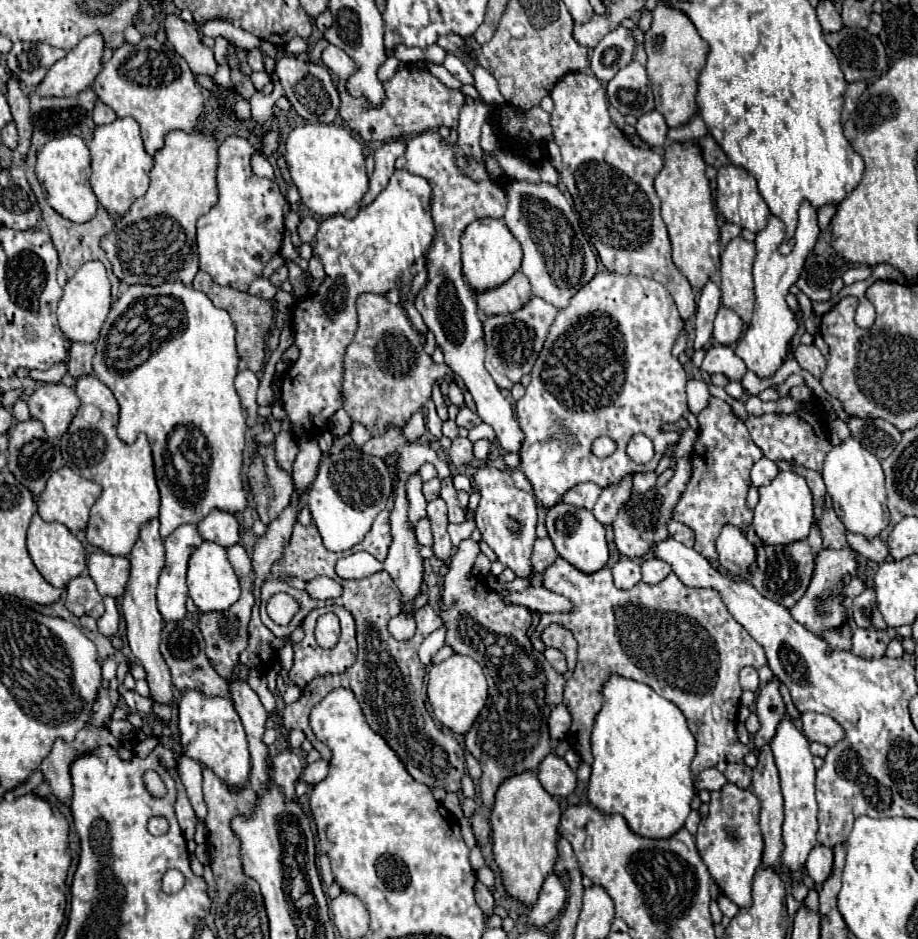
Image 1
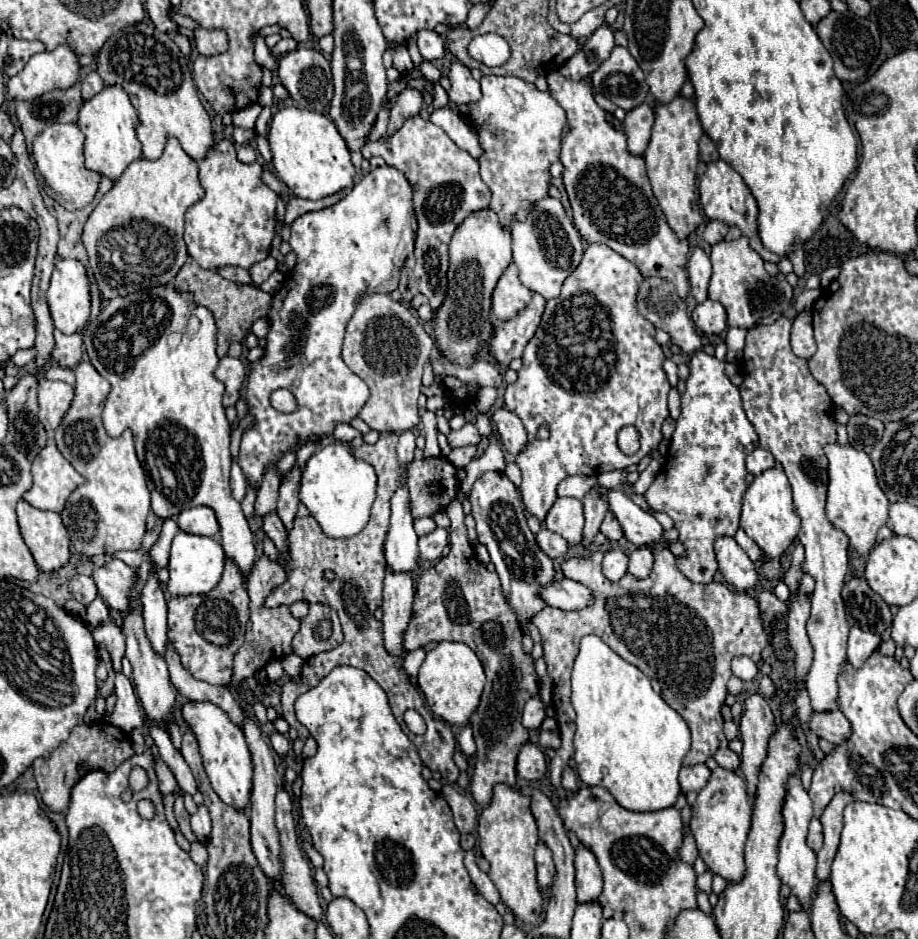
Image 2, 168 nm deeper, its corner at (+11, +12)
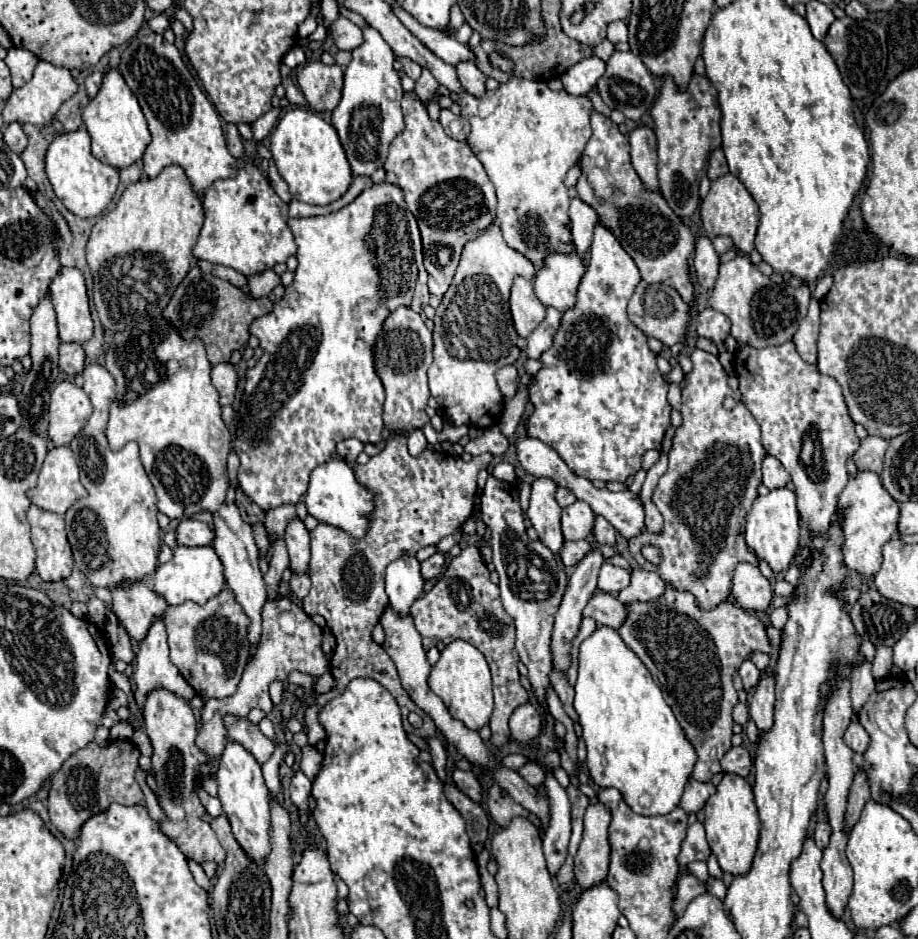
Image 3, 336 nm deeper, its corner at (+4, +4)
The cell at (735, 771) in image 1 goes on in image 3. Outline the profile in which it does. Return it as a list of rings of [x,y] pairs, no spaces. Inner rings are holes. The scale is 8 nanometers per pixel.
[[[743,746],[731,748],[721,758],[721,768],[723,768],[723,772],[731,772],[731,774],[739,774],[739,776],[747,778],[749,770],[751,770],[751,756],[749,756],[747,748],[743,748]]]

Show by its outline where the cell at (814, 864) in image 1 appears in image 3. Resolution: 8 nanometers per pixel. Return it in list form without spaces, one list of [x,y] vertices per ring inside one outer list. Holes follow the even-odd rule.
[[[817,822],[815,832],[813,832],[813,838],[815,838],[815,844],[821,850],[825,850],[827,844],[829,844],[829,838],[831,838],[831,826],[827,822]]]

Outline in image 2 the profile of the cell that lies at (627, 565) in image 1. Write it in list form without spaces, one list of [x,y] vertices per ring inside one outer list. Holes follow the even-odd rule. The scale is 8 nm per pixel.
[[[610,550],[604,554],[604,562],[602,562],[602,572],[608,580],[616,582],[626,574],[628,568],[628,556],[622,550]]]

